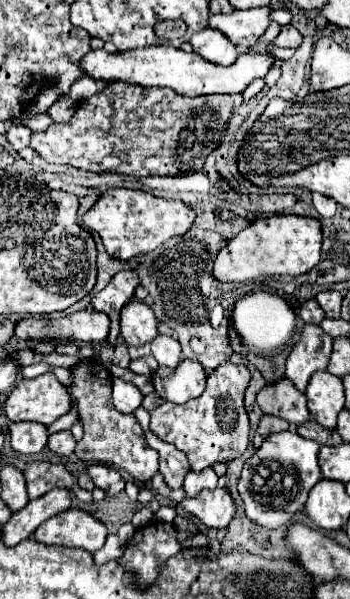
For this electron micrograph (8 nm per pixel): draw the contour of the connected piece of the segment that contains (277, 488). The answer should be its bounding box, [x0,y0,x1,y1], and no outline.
[237,431,321,529]

